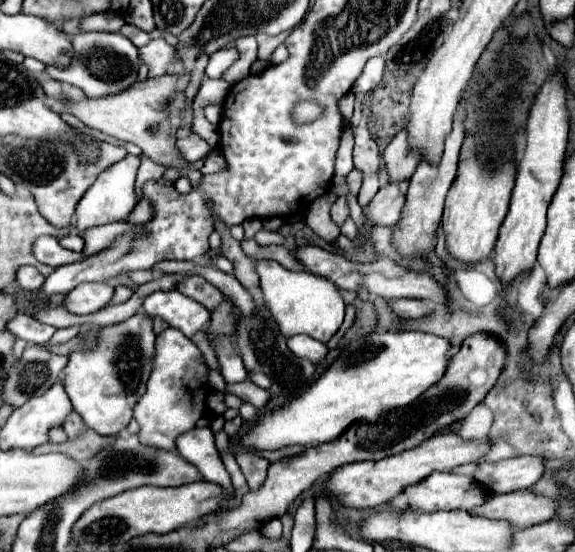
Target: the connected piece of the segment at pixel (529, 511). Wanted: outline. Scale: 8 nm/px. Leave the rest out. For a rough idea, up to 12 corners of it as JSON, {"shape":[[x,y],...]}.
{"shape":[[530,490],[488,496],[470,514],[520,530],[550,520],[558,504]]}

